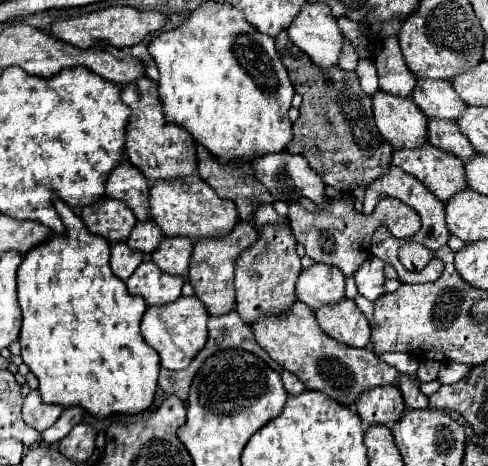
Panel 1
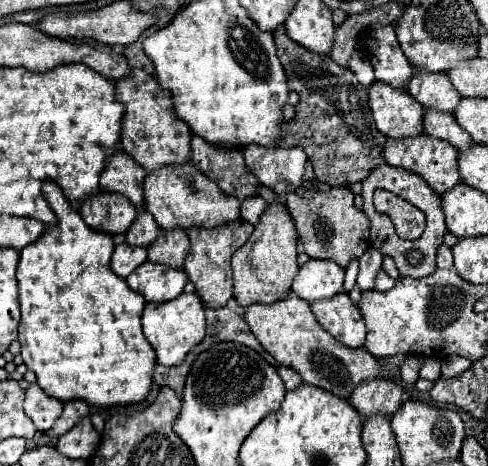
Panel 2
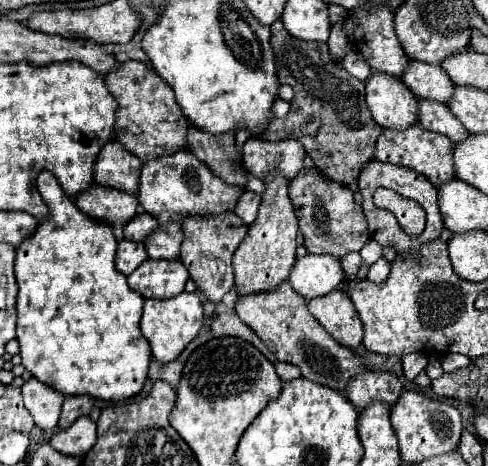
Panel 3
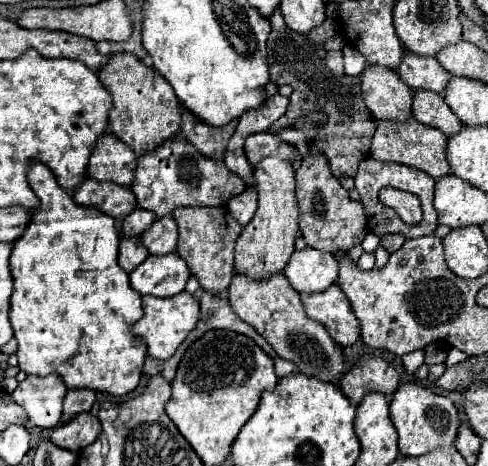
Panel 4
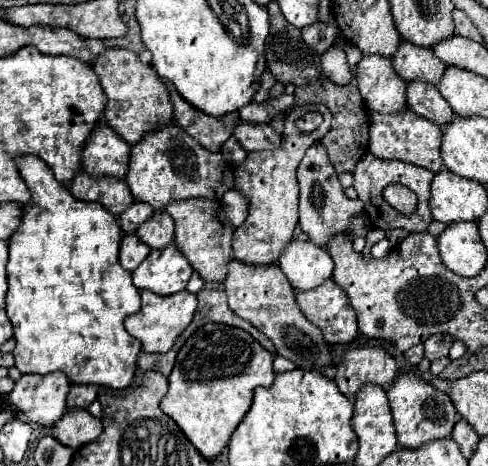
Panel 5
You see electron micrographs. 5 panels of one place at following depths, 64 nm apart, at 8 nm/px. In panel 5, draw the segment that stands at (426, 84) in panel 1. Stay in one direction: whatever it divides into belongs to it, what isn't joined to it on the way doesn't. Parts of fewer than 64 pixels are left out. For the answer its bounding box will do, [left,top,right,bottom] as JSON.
[392,40,444,84]

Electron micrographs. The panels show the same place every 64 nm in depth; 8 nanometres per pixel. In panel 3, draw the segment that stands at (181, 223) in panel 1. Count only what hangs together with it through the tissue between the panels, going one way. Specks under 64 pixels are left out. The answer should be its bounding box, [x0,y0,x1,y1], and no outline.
[138,148,242,224]

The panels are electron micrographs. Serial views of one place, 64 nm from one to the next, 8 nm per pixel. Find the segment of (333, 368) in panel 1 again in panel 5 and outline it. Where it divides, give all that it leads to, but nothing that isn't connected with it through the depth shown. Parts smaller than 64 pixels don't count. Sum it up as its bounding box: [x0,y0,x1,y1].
[224,258,330,372]

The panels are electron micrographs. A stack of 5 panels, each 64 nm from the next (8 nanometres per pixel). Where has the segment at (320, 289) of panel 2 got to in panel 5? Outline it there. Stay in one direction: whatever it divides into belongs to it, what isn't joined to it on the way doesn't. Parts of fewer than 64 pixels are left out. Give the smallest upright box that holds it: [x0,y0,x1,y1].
[278,240,332,290]

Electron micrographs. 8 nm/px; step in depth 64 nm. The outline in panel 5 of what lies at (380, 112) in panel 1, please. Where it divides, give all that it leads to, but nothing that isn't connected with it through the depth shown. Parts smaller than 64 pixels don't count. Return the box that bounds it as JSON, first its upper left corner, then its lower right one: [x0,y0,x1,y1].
[356,54,406,114]

